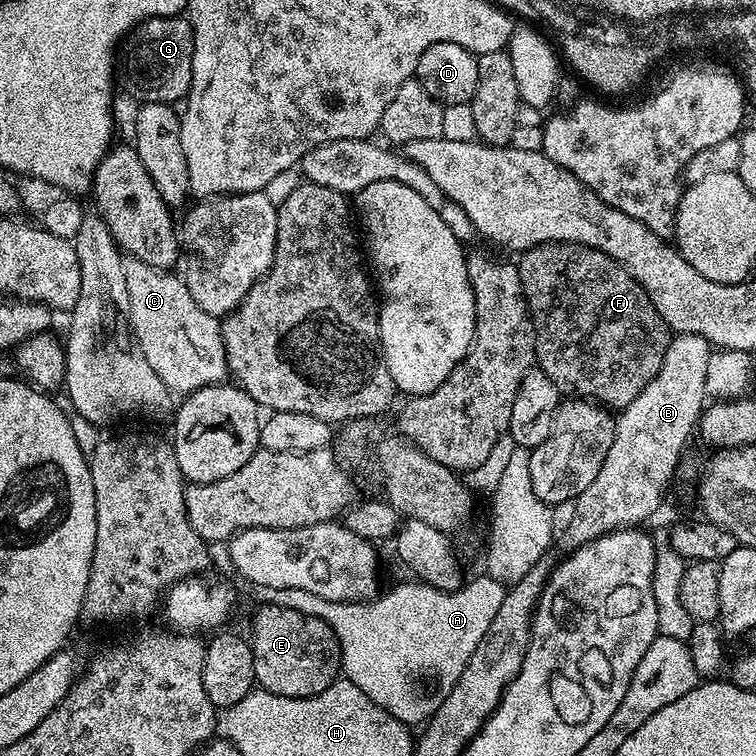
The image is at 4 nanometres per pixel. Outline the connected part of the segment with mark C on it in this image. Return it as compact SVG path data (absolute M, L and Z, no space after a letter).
M131 258L123 263L132 332L137 346L158 378L173 394L196 392L211 384L221 383L229 375L220 333L221 321L206 314L206 310L194 302L194 294L190 294L179 275L175 276L175 271L155 268Z

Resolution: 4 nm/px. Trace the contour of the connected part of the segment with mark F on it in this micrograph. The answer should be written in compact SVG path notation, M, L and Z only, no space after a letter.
M558 242L526 248L519 257L518 267L520 281L524 287L524 297L528 303L528 313L532 316L532 325L536 335L536 364L550 378L550 382L554 382L561 393L567 394L569 397L595 400L597 404L602 404L609 410L623 410L626 406L630 406L630 402L634 402L634 398L638 398L638 394L642 394L642 390L646 390L646 386L654 378L654 374L658 374L658 370L662 366L662 358L666 358L670 339L668 323L662 318L662 314L658 314L658 310L654 310L654 302L650 302L646 290L642 290L640 283L618 261L585 244Z

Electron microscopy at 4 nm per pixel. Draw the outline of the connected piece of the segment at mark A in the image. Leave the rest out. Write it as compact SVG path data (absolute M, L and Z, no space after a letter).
M480 574L477 580L470 579L456 592L443 592L432 585L421 582L400 584L388 593L377 595L371 600L359 602L334 602L326 598L318 598L318 594L310 594L310 590L274 590L267 589L266 600L270 604L280 604L300 611L303 615L317 616L326 621L336 635L339 644L339 667L343 679L348 680L370 702L382 706L386 714L398 718L398 722L409 726L423 725L431 717L434 708L422 697L416 696L416 683L431 672L445 672L449 681L457 680L470 662L470 654L478 650L478 642L490 630L490 622L498 615L502 607L506 586L486 574Z

